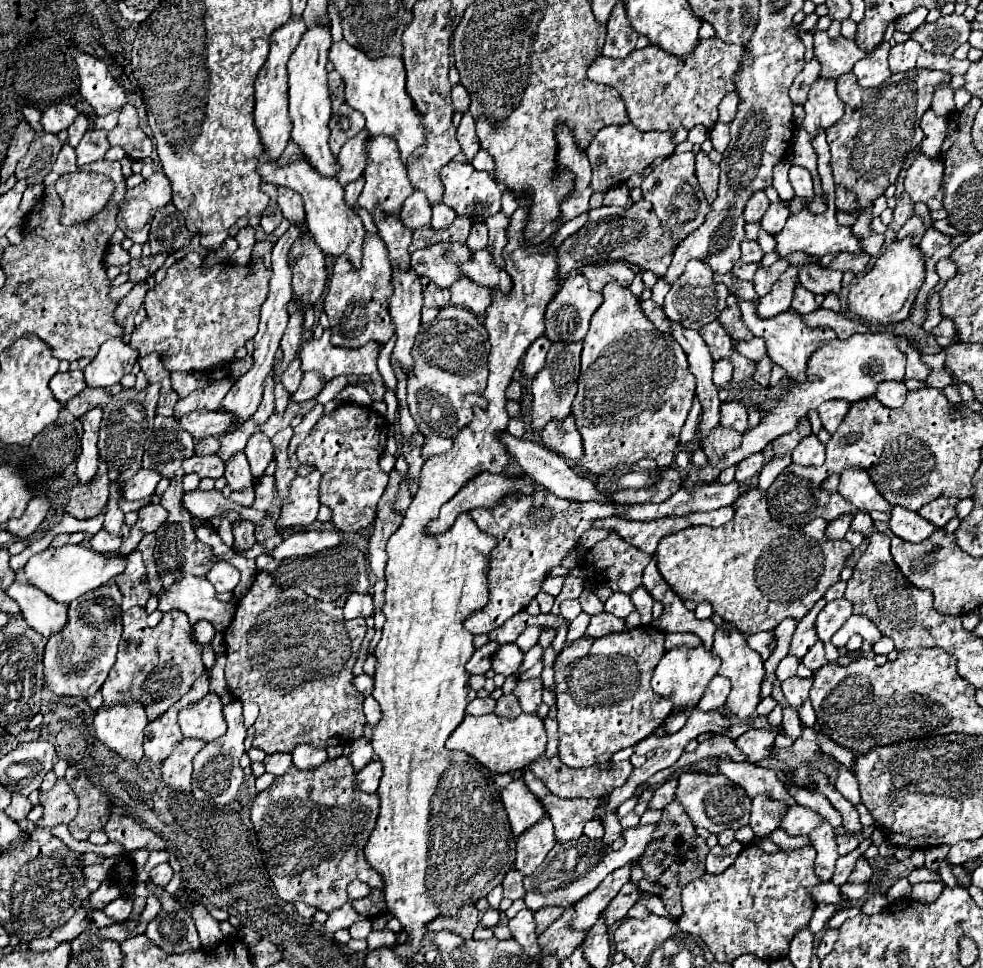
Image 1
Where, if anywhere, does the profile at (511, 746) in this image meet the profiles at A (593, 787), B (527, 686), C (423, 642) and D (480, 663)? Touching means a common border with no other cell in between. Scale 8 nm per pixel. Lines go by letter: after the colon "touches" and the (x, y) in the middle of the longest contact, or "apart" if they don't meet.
A: touches (535, 761)
B: touches (528, 712)
C: touches (464, 751)
D: apart

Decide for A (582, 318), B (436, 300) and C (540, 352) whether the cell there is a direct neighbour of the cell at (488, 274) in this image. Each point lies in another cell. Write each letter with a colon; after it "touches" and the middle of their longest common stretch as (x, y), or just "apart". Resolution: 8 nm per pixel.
A: apart
B: apart
C: apart

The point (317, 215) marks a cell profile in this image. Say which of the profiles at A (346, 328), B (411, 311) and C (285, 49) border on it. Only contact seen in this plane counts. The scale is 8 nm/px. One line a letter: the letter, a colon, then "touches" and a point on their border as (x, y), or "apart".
A: touches (361, 256)
B: apart
C: touches (268, 158)

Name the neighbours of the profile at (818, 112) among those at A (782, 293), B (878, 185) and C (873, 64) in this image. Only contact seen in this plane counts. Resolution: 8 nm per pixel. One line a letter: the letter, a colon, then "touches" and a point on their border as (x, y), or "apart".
A: apart
B: touches (844, 107)
C: apart

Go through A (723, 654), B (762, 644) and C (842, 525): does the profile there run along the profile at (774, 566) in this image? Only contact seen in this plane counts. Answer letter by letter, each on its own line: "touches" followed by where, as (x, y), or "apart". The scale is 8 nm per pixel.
A: touches (737, 628)
B: touches (759, 631)
C: touches (829, 539)

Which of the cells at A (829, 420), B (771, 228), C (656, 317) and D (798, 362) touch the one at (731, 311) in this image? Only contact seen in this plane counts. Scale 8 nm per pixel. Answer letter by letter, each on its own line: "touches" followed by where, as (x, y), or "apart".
A: apart
B: apart
C: apart
D: touches (742, 319)

